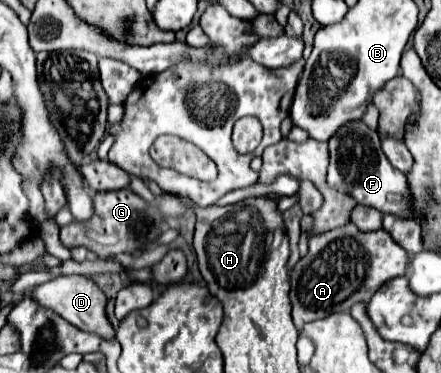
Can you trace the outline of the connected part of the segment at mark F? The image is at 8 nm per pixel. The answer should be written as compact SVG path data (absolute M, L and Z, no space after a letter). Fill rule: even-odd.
M348 121L330 137L328 147L330 147L328 185L332 189L352 195L360 205L368 205L382 213L392 213L396 217L404 217L420 225L420 219L424 219L424 215L412 209L414 199L408 187L408 179L384 157L380 137L374 129L370 129L362 121Z

